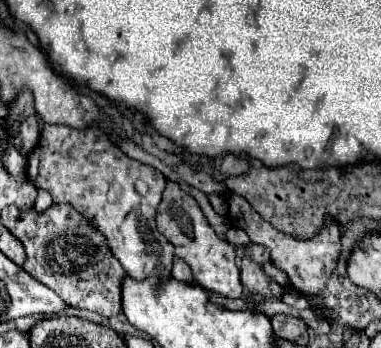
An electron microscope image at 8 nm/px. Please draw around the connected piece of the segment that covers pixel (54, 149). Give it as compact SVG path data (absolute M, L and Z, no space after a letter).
M44 124L40 132L40 142L28 156L28 178L34 182L36 188L48 190L52 194L54 204L70 204L82 216L92 220L96 228L106 236L114 256L122 262L128 276L142 280L148 276L158 276L160 280L170 278L172 270L172 258L174 258L174 246L156 230L156 208L162 198L162 188L166 184L164 176L154 168L140 164L132 158L128 158L118 146L114 146L104 130L96 128L82 128L74 130L70 126L58 126L58 124Z

